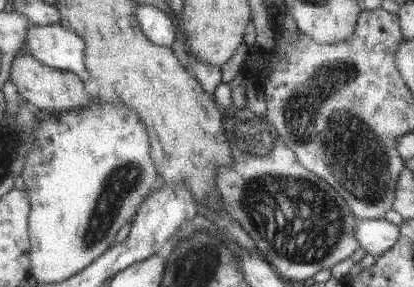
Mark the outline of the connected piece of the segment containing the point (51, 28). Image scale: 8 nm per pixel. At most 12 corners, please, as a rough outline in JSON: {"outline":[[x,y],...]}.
{"outline":[[59,24],[26,28],[27,54],[86,82],[84,41]]}

